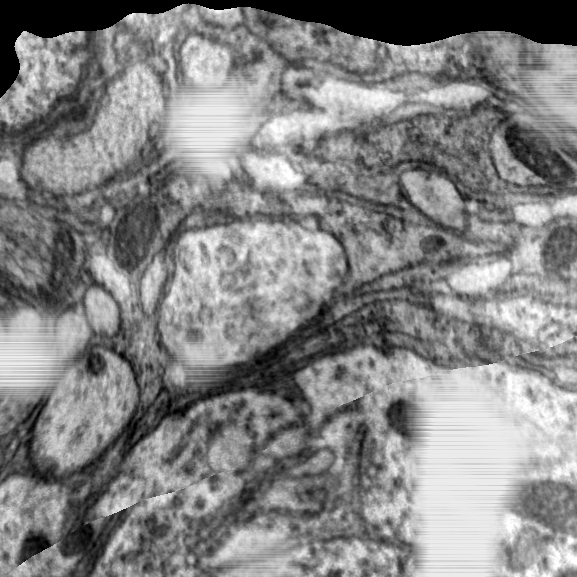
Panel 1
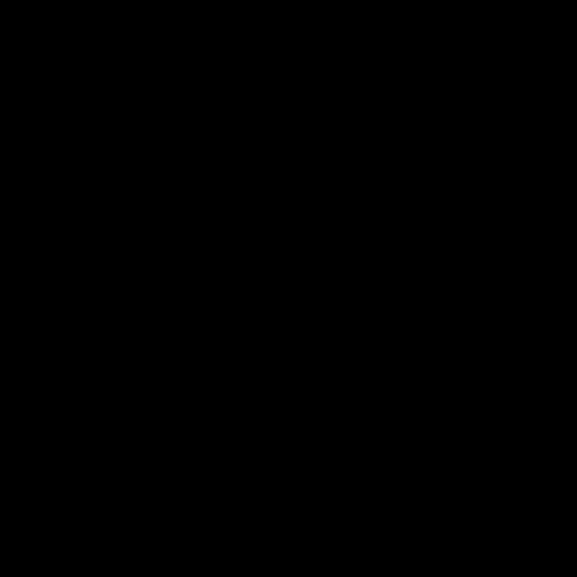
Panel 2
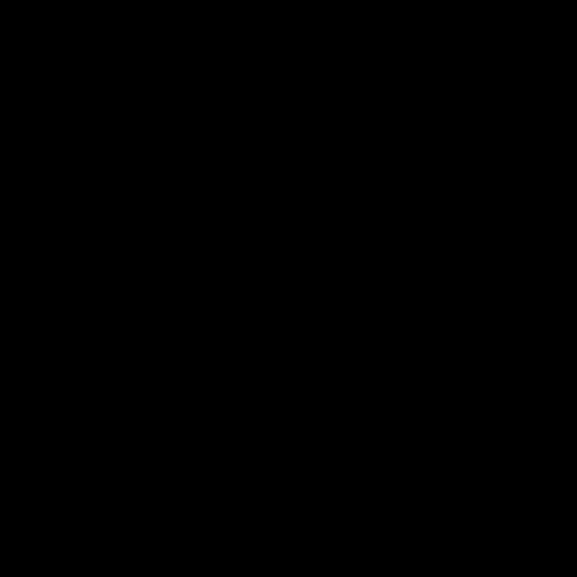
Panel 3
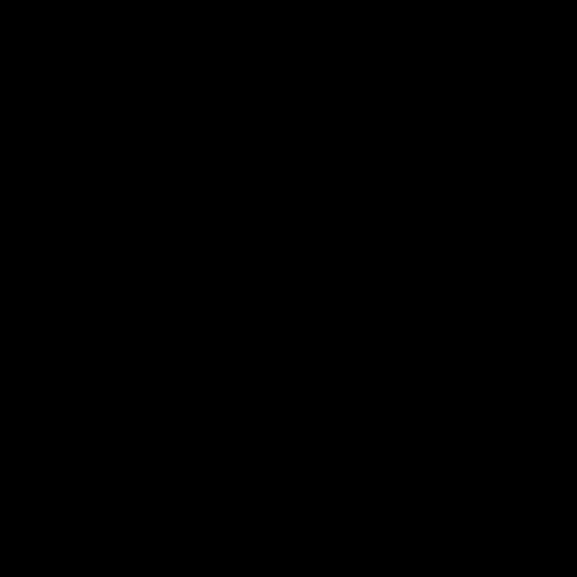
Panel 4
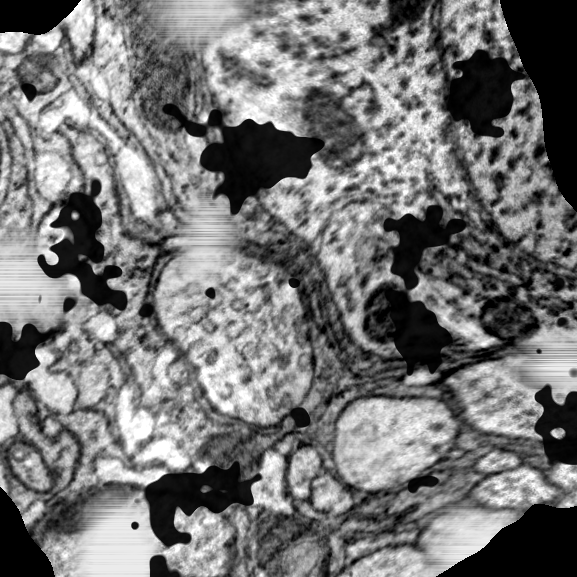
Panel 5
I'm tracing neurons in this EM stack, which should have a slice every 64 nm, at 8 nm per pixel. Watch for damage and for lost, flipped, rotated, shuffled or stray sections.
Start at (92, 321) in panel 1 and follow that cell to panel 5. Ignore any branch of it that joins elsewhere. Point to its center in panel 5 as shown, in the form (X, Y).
(300, 468)

